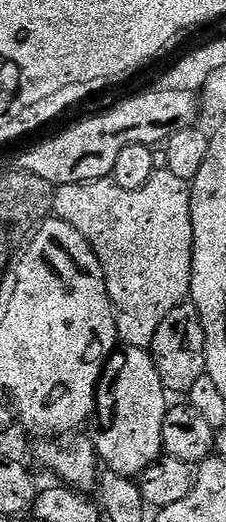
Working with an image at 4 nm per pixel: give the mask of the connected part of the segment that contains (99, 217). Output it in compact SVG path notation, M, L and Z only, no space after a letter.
M158 171L139 191L127 191L111 179L56 186L53 213L56 220L71 223L89 241L105 272L105 282L117 314L117 336L125 345L149 349L155 333L175 311L186 304L193 274L193 190L179 175Z

